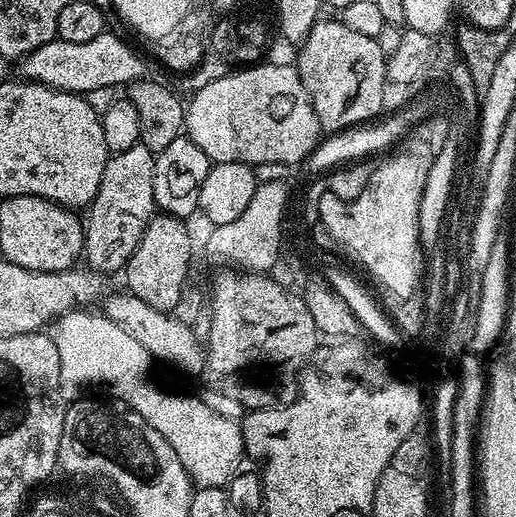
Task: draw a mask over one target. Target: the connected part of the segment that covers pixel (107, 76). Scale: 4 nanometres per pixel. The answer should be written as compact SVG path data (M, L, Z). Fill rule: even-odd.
M105 32L94 40L85 40L85 44L68 42L46 42L33 52L29 52L18 63L24 79L34 80L58 90L70 90L87 95L95 88L126 87L144 77L143 62L112 32Z

